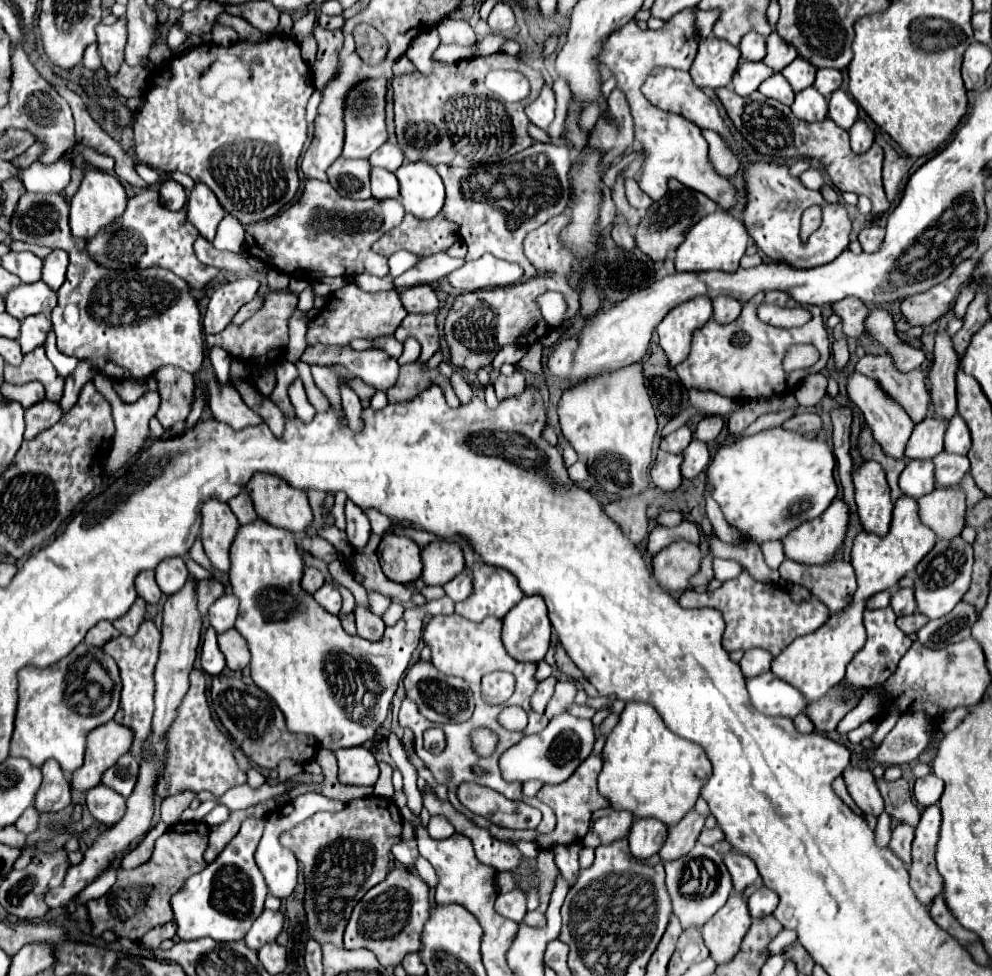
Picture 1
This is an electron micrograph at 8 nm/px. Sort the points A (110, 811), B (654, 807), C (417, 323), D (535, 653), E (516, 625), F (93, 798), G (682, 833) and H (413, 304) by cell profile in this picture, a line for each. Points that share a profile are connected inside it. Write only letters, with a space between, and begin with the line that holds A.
A F
B
C
D E
G
H

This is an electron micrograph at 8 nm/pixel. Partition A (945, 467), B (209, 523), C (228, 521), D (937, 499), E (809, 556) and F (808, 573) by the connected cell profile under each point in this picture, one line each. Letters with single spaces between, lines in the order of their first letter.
A
B C
D
E
F

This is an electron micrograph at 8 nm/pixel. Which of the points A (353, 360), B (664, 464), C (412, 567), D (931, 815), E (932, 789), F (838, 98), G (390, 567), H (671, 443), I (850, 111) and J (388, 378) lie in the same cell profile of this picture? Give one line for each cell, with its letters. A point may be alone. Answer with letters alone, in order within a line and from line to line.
A J
B
C G
D
E
F I
H

